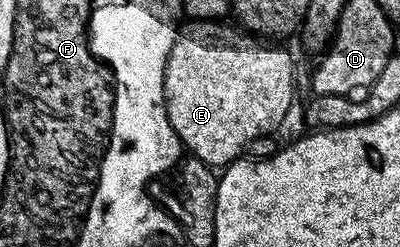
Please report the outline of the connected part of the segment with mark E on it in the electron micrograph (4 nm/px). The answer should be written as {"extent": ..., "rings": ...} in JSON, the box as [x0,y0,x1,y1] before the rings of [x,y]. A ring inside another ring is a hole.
{"extent":[164,19,294,167],"rings":[[[218,19],[187,20],[174,36],[164,75],[166,114],[176,135],[193,156],[211,167],[229,165],[243,156],[252,139],[273,134],[294,101],[294,61],[289,51],[277,49],[277,44],[267,43],[233,24],[222,24],[226,23]]]}

